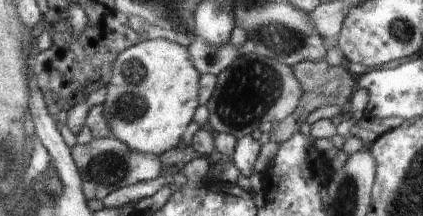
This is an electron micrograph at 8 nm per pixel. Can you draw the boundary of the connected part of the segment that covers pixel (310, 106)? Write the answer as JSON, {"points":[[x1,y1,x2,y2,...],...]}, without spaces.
{"points":[[326,59,322,60,322,62,306,61,295,64,293,70,297,78,301,80,305,94,301,98,296,112,290,114,284,121,275,124,272,132,266,136,265,140,278,142,278,144,288,141,294,132,298,132,300,126,306,122,310,112,325,106,339,106,340,108,350,109,351,102,354,102,354,94,358,94,360,75,346,70,346,67,342,64,330,66]]}

